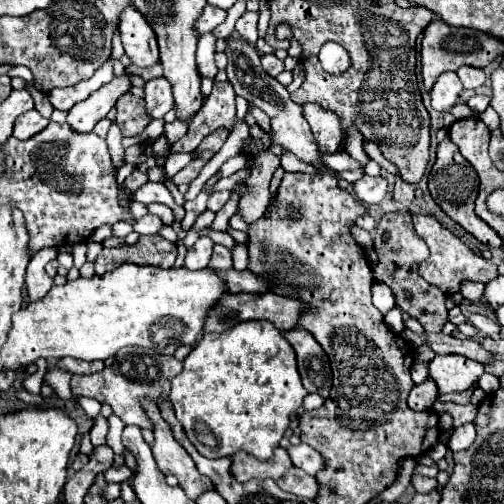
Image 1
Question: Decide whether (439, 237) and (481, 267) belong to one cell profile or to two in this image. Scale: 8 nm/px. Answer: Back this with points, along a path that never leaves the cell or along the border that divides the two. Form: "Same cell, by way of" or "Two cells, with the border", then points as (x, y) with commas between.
Same cell, by way of (459, 252)

